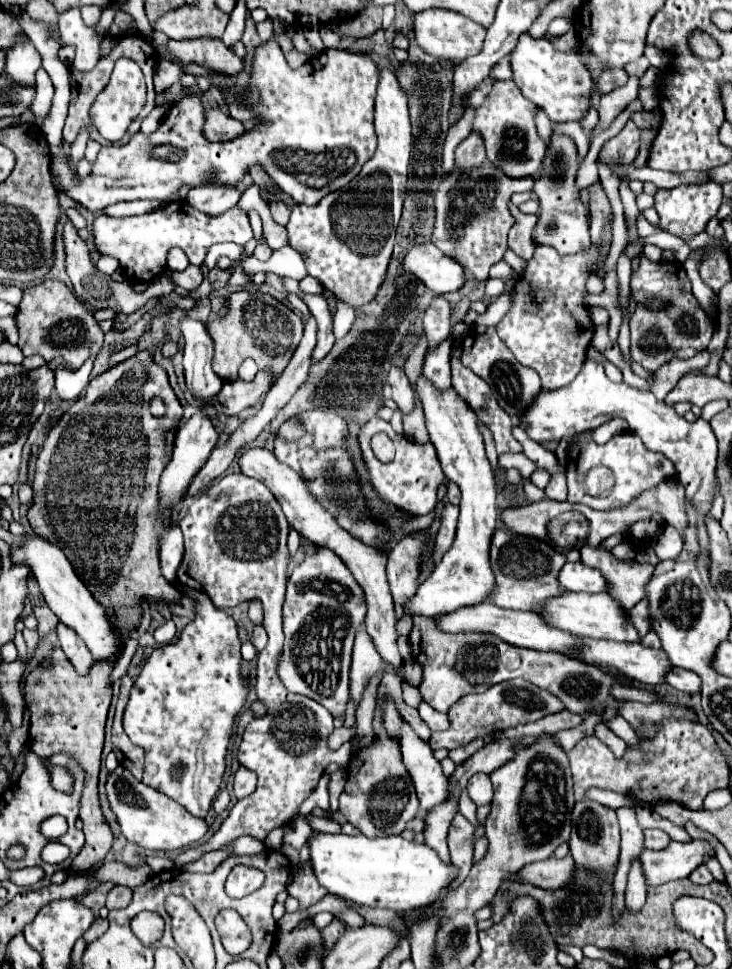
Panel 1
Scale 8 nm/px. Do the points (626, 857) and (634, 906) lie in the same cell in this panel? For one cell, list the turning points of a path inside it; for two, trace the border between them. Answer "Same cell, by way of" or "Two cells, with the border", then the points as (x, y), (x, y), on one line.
Two cells, with the border (626, 910), (625, 891), (628, 883), (628, 874), (631, 868), (631, 863), (635, 859), (639, 859)

